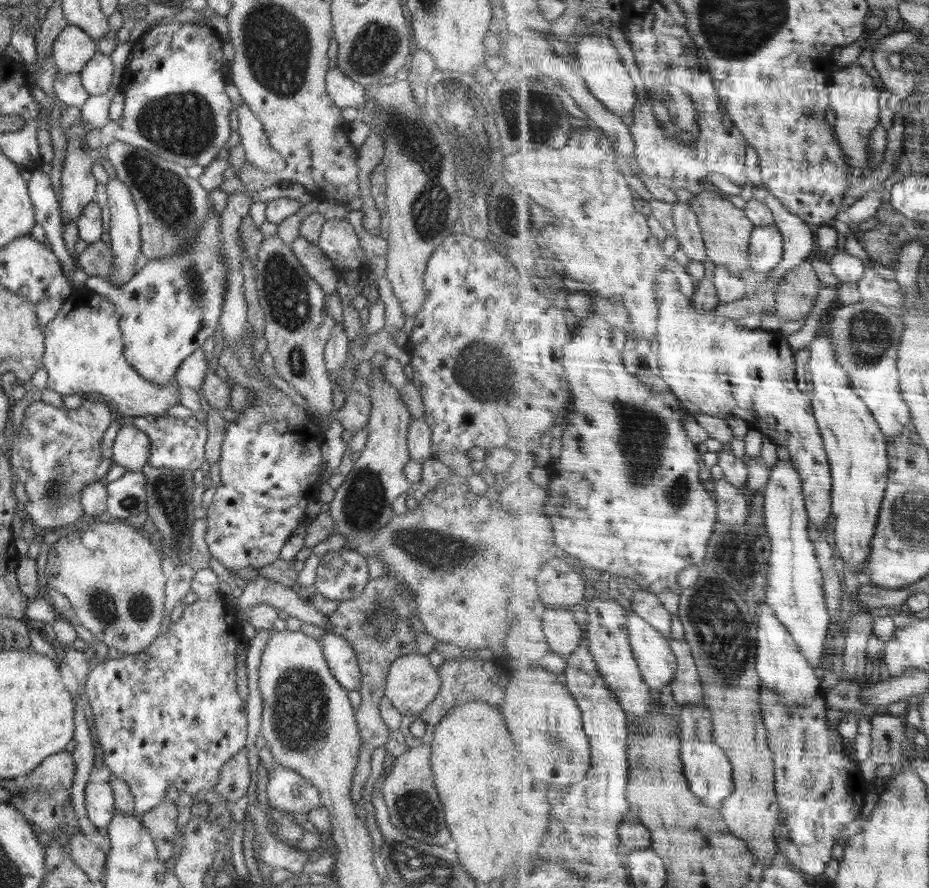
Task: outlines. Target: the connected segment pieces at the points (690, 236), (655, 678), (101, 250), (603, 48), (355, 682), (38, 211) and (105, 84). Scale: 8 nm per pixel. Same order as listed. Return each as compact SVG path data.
M678 200L676 202L674 218L676 218L676 231L680 247L692 260L705 262L709 258L708 248L699 223L699 216L692 209L690 201Z
M634 610L628 612L628 625L644 678L657 692L676 680L678 657L672 648L671 638L656 630Z
M102 240L90 243L78 256L78 266L88 273L88 276L99 276L110 280L114 267L114 254Z
M604 34L581 36L576 48L578 48L577 56L579 58L577 70L592 88L591 92L602 100L612 112L620 116L633 115L638 107L636 82L630 76L628 66L622 61L620 50L612 44L612 38Z
M328 632L320 638L320 644L328 668L340 686L348 692L359 690L362 684L362 671L350 644L344 638Z
M38 168L32 172L27 185L32 205L34 205L36 222L46 231L47 242L51 244L50 249L58 257L62 272L70 282L70 273L75 267L74 258L64 245L62 237L64 224L60 218L60 204L53 183L48 174L44 173L42 168Z
M98 50L79 72L82 87L91 96L107 94L111 89L115 89L115 84L112 82L112 72L110 55L103 54Z

